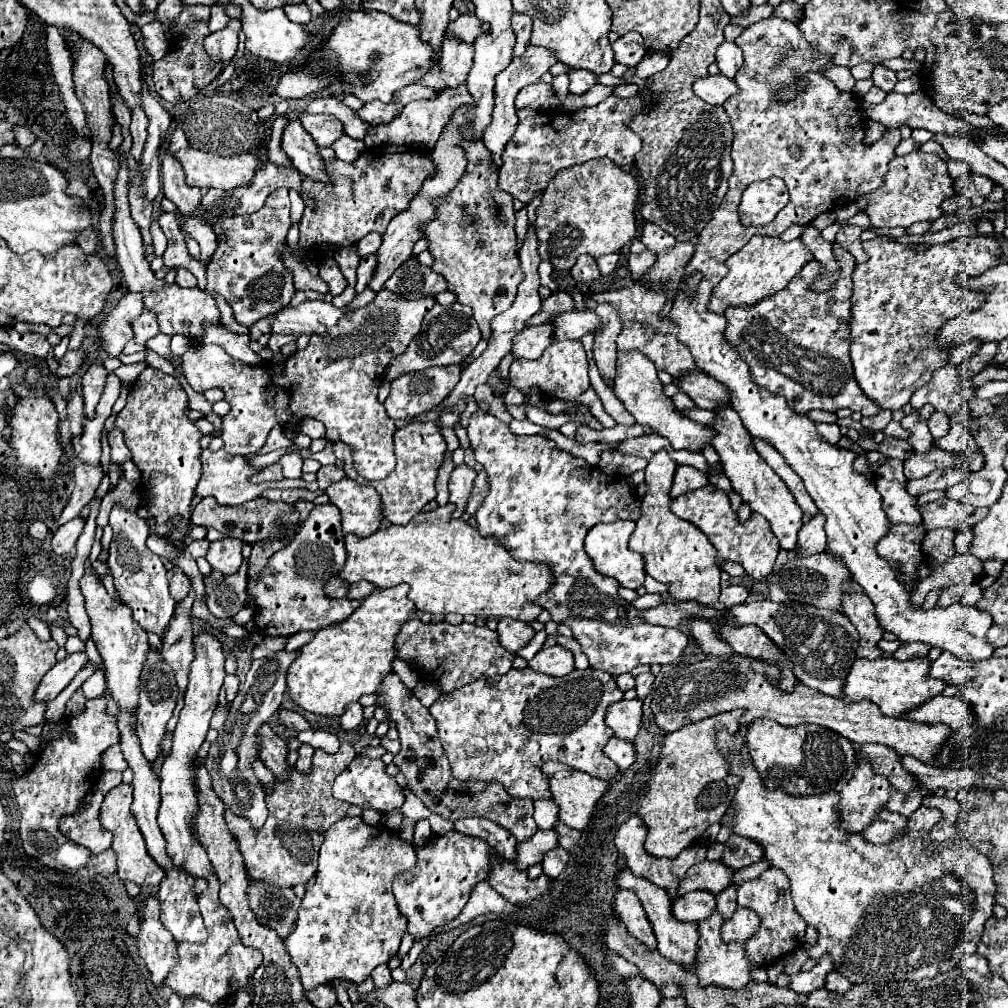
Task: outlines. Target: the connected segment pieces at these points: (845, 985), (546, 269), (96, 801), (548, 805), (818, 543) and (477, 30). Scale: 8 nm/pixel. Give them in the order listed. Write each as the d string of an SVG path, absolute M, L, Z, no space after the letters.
M831 971L829 977L825 979L825 989L831 991L831 993L841 995L841 993L847 993L851 989L851 983L845 981L845 977L841 977L837 971Z
M543 260L541 261L538 267L538 273L540 276L540 282L542 286L547 286L552 293L555 293L559 290L558 285L551 280L551 273L553 271L553 266L549 261Z
M93 787L85 795L81 809L75 815L67 815L59 821L59 831L73 843L87 847L93 855L111 849L113 843L113 833L103 829L99 823L101 801L103 801L103 793L97 787Z
M537 799L533 801L535 803L535 823L539 829L551 829L559 819L557 819L557 813L559 813L559 807L551 801L551 799Z
M819 511L817 515L811 517L811 521L803 523L801 533L799 533L799 543L797 543L797 553L795 557L807 557L813 553L825 551L825 531L823 531L825 515Z
M459 15L459 19L447 27L447 35L459 37L465 43L475 43L475 39L483 33L489 33L489 25L479 21L475 15Z

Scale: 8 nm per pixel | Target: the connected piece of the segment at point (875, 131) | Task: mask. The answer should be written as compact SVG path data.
M869 120L865 128L864 141L866 145L871 145L878 139L880 139L887 131L886 127L877 123L876 121Z

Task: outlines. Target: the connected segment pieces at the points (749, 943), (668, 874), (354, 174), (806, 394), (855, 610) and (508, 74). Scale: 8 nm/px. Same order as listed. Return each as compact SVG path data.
M767 869L757 879L751 879L739 885L737 903L739 907L747 907L761 917L759 930L752 938L745 941L747 957L751 957L751 961L757 963L759 967L769 967L777 963L779 959L793 953L805 943L807 925L803 917L797 915L797 911L793 909L793 901L789 893L789 879L779 869Z
M629 817L623 825L619 825L619 829L617 829L613 841L615 841L617 853L625 859L627 869L629 869L631 873L639 875L639 877L649 879L649 881L655 883L657 887L667 889L669 897L677 897L677 881L679 881L681 877L685 877L687 869L689 869L693 863L705 861L705 855L707 855L707 845L697 843L697 845L691 845L689 849L681 851L673 861L665 861L665 859L649 857L649 853L645 853L645 849L643 849L643 843L645 843L645 823L643 823L639 817Z
M381 145L365 149L353 163L343 163L337 157L325 161L325 171L329 175L329 183L321 183L311 177L301 179L305 211L299 223L299 251L293 255L291 247L285 247L281 253L281 261L293 273L297 291L309 290L323 295L329 292L328 285L319 276L318 260L323 255L323 247L351 247L371 231L383 235L391 219L409 209L409 201L419 193L423 181L433 175L437 167L431 151L425 153L425 149L411 145Z
M833 245L833 249L841 265L841 277L833 293L809 293L809 289L805 289L805 281L809 281L813 269L817 269L811 261L785 291L765 297L765 301L751 307L729 309L729 313L725 313L729 323L725 335L737 345L741 359L749 365L753 381L771 393L781 393L797 413L809 413L811 409L835 413L837 409L847 407L865 417L873 417L881 409L861 393L849 359L851 273L855 269L855 259L839 245Z
M853 581L843 585L841 613L849 617L849 621L855 625L861 637L857 657L865 657L865 659L877 659L883 655L883 651L877 647L877 641L883 637L883 629L877 623L873 609L875 607L871 599L865 595L865 591L859 585L855 585Z
M527 45L525 53L521 57L513 57L513 61L509 63L509 67L505 71L501 71L497 75L497 83L495 83L495 107L493 107L493 117L491 123L487 125L485 133L483 133L483 145L491 151L491 167L493 169L501 169L501 153L507 145L507 141L513 137L515 129L517 129L517 113L515 113L515 95L519 93L519 89L537 83L539 77L549 71L549 67L557 63L557 59L553 59L553 53L549 53L545 47L535 47L535 45Z

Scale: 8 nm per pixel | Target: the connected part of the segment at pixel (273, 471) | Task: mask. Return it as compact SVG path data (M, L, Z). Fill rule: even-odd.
M275 463L275 465L271 465L271 467L263 467L261 471L257 471L249 481L253 481L253 483L263 483L263 481L281 481L283 479L283 467L281 467L281 463Z

